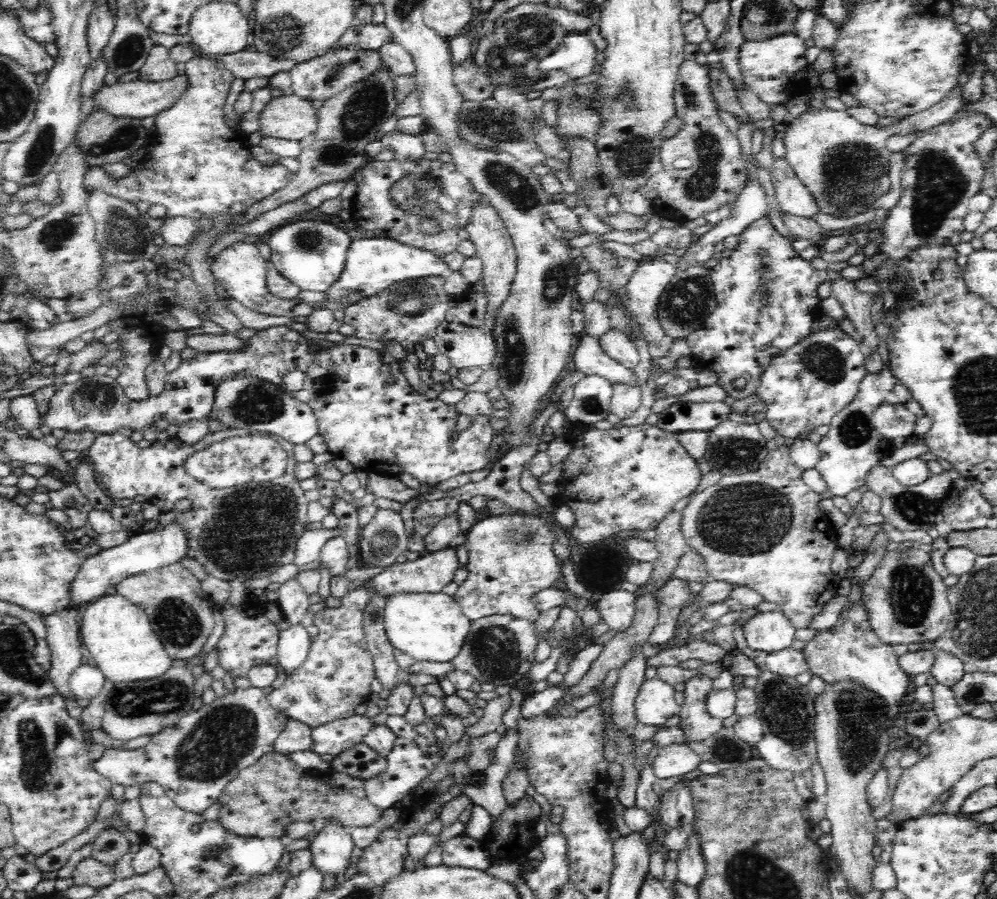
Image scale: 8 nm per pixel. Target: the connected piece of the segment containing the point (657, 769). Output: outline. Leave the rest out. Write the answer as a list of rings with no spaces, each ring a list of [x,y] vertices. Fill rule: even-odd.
[[[687,743],[669,744],[660,748],[658,755],[654,758],[654,773],[656,778],[674,778],[686,772],[696,770],[702,762],[696,751]]]

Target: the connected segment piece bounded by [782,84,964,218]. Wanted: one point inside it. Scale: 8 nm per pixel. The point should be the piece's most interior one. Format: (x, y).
(843, 162)

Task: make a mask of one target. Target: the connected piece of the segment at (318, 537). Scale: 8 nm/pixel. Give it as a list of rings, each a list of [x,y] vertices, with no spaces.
[[[306,529],[297,538],[295,557],[293,563],[299,568],[309,562],[319,561],[321,548],[332,538],[340,536],[342,530],[334,529]]]

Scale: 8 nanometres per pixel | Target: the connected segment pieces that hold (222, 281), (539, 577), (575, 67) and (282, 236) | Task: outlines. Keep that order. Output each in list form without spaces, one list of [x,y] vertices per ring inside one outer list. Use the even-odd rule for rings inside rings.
[[[244,240],[236,242],[228,248],[222,250],[214,257],[211,265],[211,271],[215,282],[226,290],[230,299],[236,299],[246,308],[260,312],[260,314],[270,314],[270,316],[308,316],[315,310],[312,309],[312,303],[305,302],[302,298],[283,299],[270,296],[270,291],[266,287],[266,265],[265,259],[262,258],[256,249],[254,240]]]
[[[490,516],[480,520],[478,524],[470,527],[465,540],[465,547],[468,550],[468,578],[453,596],[461,606],[464,616],[470,620],[478,620],[484,616],[494,614],[508,614],[514,618],[524,618],[534,623],[540,616],[540,611],[534,607],[534,594],[551,588],[554,582],[561,576],[561,569],[558,564],[558,557],[552,550],[553,542],[556,542],[556,535],[546,526],[544,518],[533,516]],[[510,530],[531,531],[533,535],[530,541],[524,541],[520,545],[513,544],[512,537],[508,537]]]
[[[569,33],[560,46],[557,46],[539,62],[544,73],[549,70],[564,70],[570,79],[588,76],[594,71],[596,46],[586,33]]]
[[[298,220],[274,229],[267,244],[271,249],[270,260],[284,278],[288,278],[300,290],[326,292],[340,278],[352,242],[348,232],[338,225],[320,220]]]

